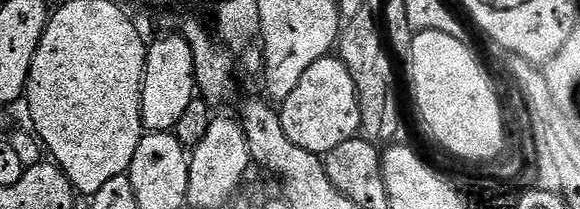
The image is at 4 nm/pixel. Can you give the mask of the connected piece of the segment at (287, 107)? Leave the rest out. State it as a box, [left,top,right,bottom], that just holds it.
[278,56,362,156]

